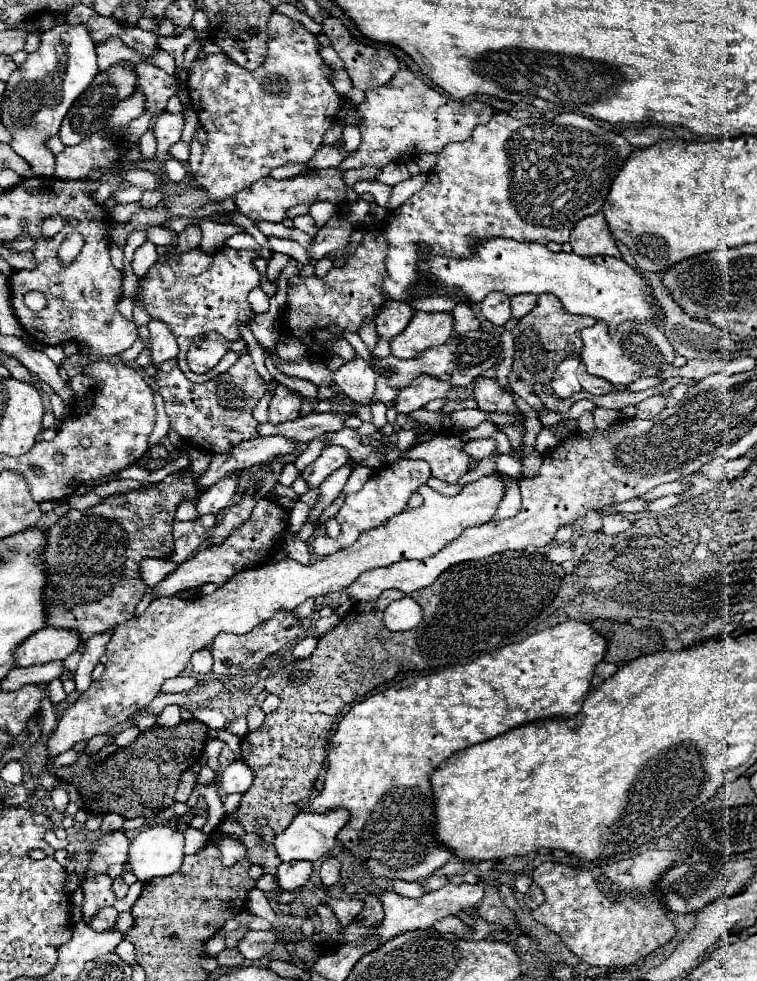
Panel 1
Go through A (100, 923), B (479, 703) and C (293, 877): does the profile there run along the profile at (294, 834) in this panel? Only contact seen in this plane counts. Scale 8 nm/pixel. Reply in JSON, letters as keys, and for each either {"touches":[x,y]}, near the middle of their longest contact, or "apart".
{"A":"apart","B":{"touches":[328,811]},"C":{"touches":[299,859]}}

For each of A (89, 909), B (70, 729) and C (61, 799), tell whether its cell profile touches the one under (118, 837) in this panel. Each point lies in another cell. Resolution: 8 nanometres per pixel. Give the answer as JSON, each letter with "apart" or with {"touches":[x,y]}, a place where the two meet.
{"A":{"touches":[95,876]},"B":"apart","C":"apart"}

